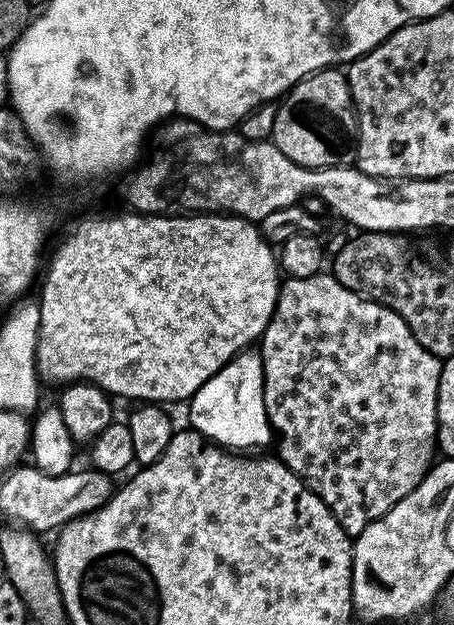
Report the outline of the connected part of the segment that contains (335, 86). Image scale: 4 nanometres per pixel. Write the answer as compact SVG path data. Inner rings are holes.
M341 68L320 69L299 81L289 93L281 98L276 115L272 140L292 163L300 163L309 169L323 169L333 165L354 165L358 159L358 114L354 111L354 100L350 84Z

